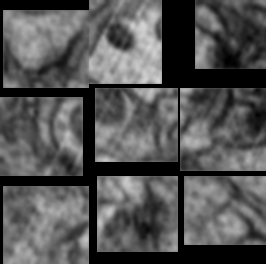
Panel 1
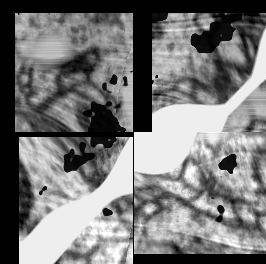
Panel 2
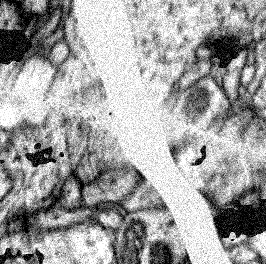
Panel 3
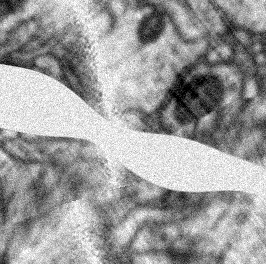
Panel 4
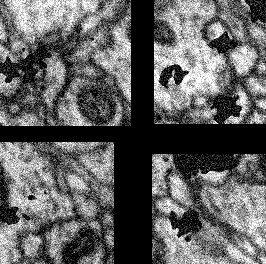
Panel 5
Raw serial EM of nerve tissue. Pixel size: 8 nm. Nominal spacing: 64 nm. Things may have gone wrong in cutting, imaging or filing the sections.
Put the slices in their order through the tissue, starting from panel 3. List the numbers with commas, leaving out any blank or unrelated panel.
3, 2, 5, 1, 4

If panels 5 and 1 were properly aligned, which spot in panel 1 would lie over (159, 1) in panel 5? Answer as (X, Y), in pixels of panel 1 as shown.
(111, 5)

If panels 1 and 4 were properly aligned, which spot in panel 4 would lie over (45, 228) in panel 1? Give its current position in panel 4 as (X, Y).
(210, 237)

